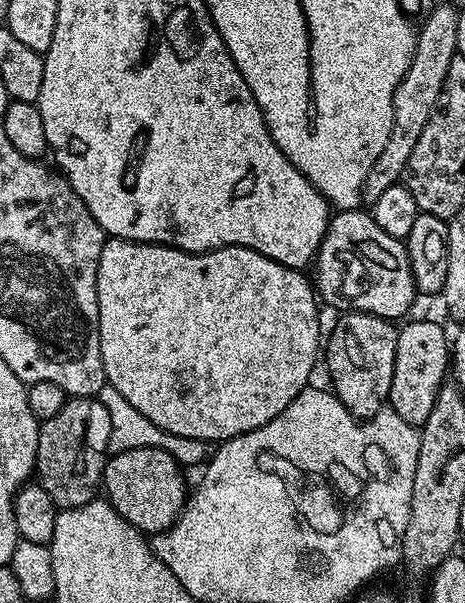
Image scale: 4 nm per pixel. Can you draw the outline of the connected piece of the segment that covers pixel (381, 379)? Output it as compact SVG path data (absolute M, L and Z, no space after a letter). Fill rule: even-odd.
M347 311L340 317L342 319L334 325L333 332L331 332L330 335L328 332L327 342L323 347L323 363L326 363L326 365L329 366L329 379L333 382L333 384L331 384L331 390L333 394L336 395L337 400L339 400L357 420L364 421L379 414L381 408L386 406L389 402L389 394L391 393L391 377L395 377L395 349L397 348L398 328L388 319L384 319L378 315L372 315L371 313L363 313L362 311Z

